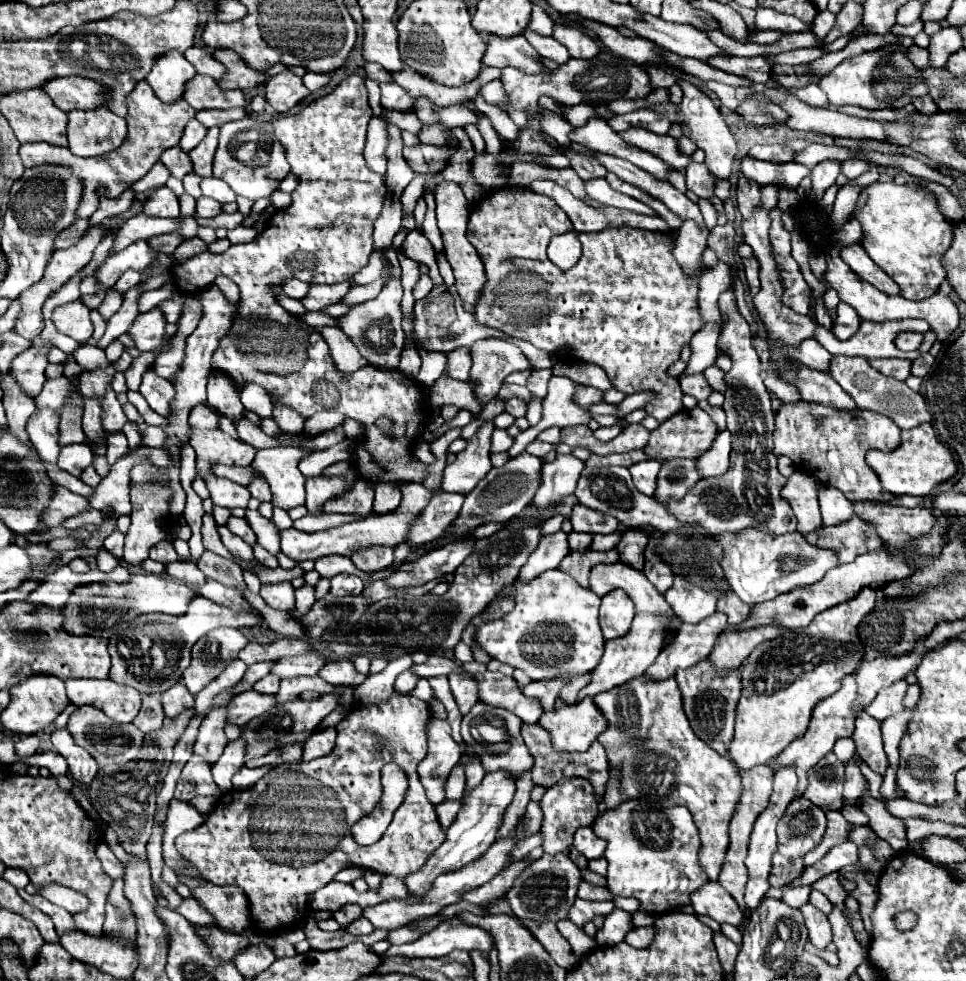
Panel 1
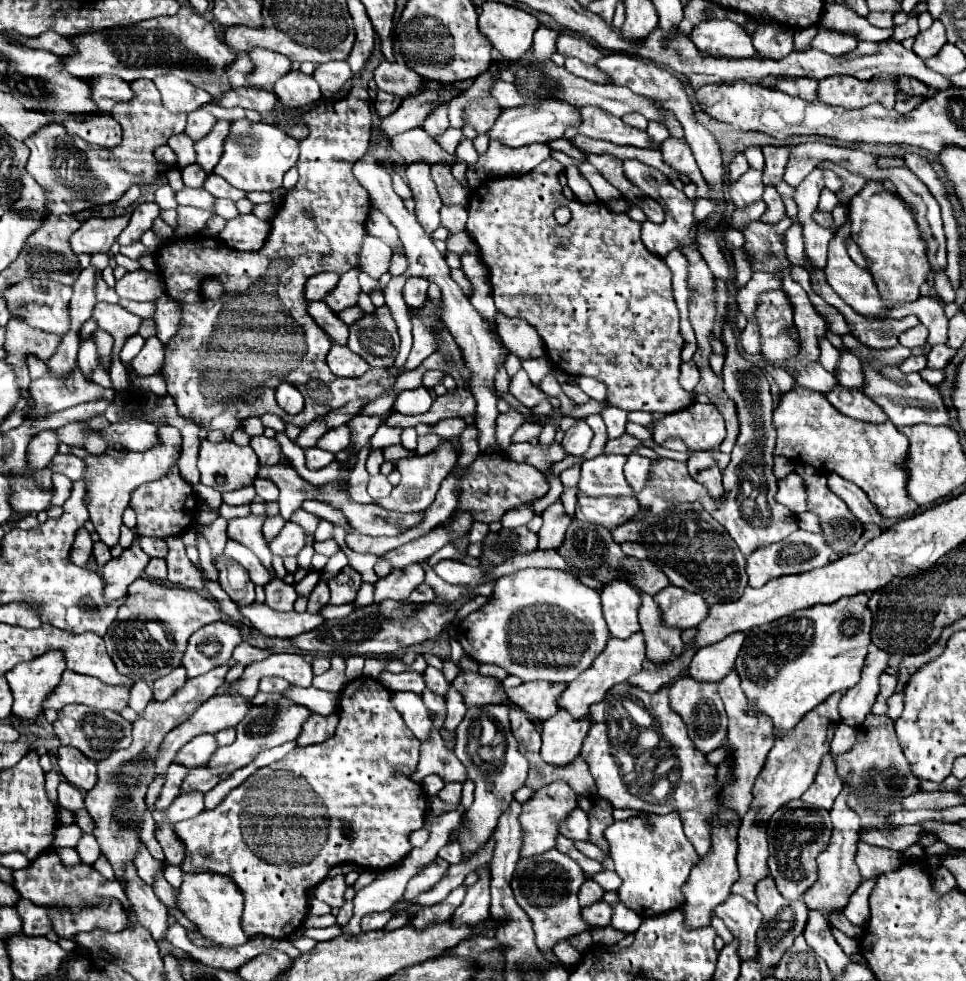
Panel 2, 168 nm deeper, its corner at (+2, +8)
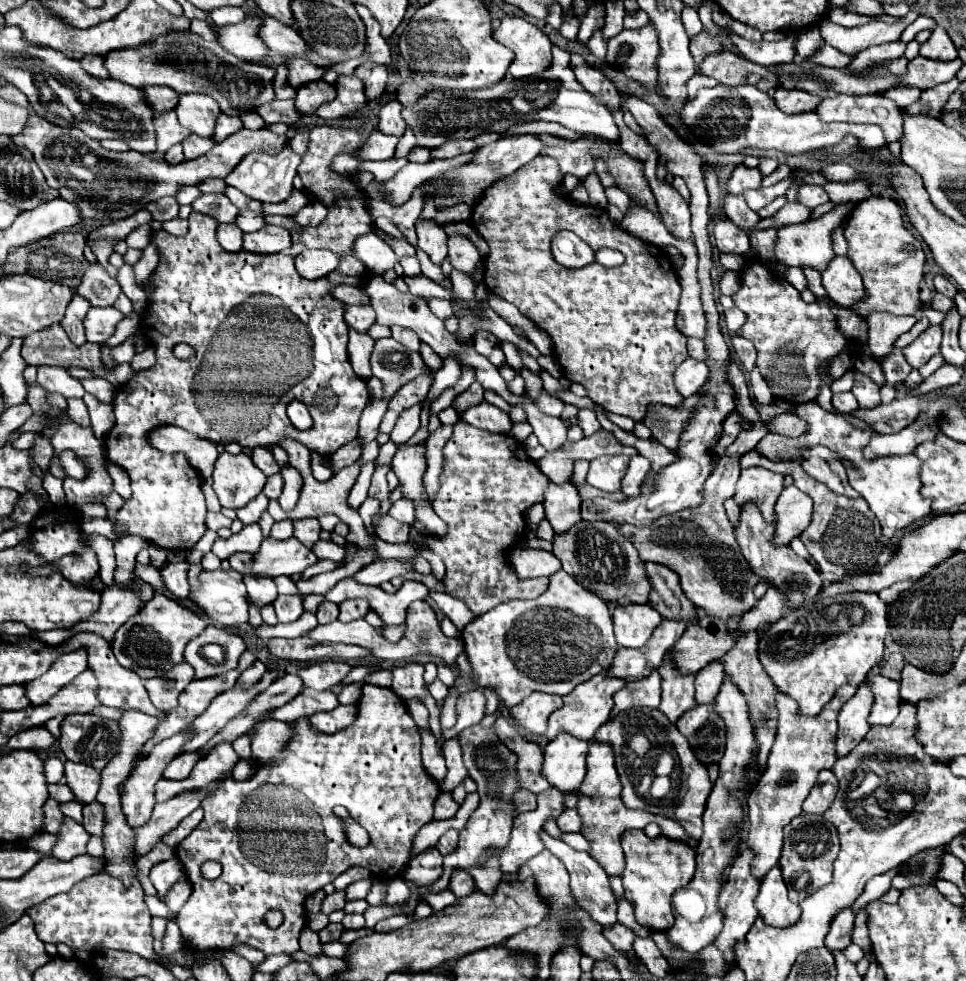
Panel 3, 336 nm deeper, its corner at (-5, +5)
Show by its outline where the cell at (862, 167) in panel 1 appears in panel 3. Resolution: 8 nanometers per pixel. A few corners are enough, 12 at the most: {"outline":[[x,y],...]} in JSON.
{"outline":[[778,167],[772,175],[762,179],[762,187],[770,187],[786,179],[790,167]]}

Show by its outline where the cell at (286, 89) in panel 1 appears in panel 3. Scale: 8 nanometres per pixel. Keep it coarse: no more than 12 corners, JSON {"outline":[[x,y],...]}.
{"outline":[[326,81],[304,85],[296,93],[296,109],[304,115],[336,97]]}

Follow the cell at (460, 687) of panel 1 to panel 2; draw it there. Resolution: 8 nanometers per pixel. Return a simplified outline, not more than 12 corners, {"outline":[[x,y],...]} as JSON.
{"outline":[[447,692],[445,728],[455,730],[467,712],[463,694]]}

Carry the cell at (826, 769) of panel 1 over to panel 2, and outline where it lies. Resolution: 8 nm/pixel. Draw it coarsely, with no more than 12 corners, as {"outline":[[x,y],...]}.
{"outline":[[825,754],[815,782],[801,796],[815,808],[831,810],[841,778]]}

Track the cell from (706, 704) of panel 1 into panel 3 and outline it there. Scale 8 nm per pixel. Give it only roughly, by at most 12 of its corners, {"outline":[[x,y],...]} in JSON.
{"outline":[[696,705],[676,727],[708,767],[722,759],[726,729],[712,705]]}

